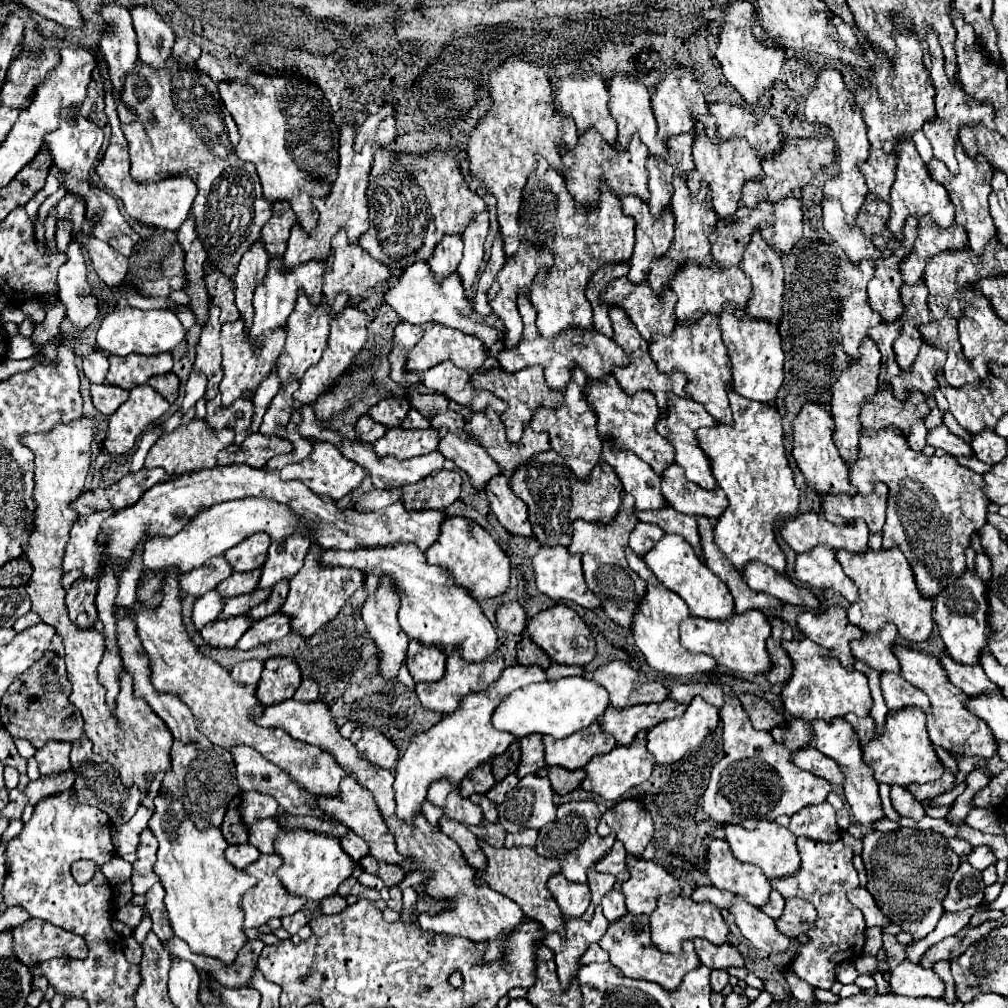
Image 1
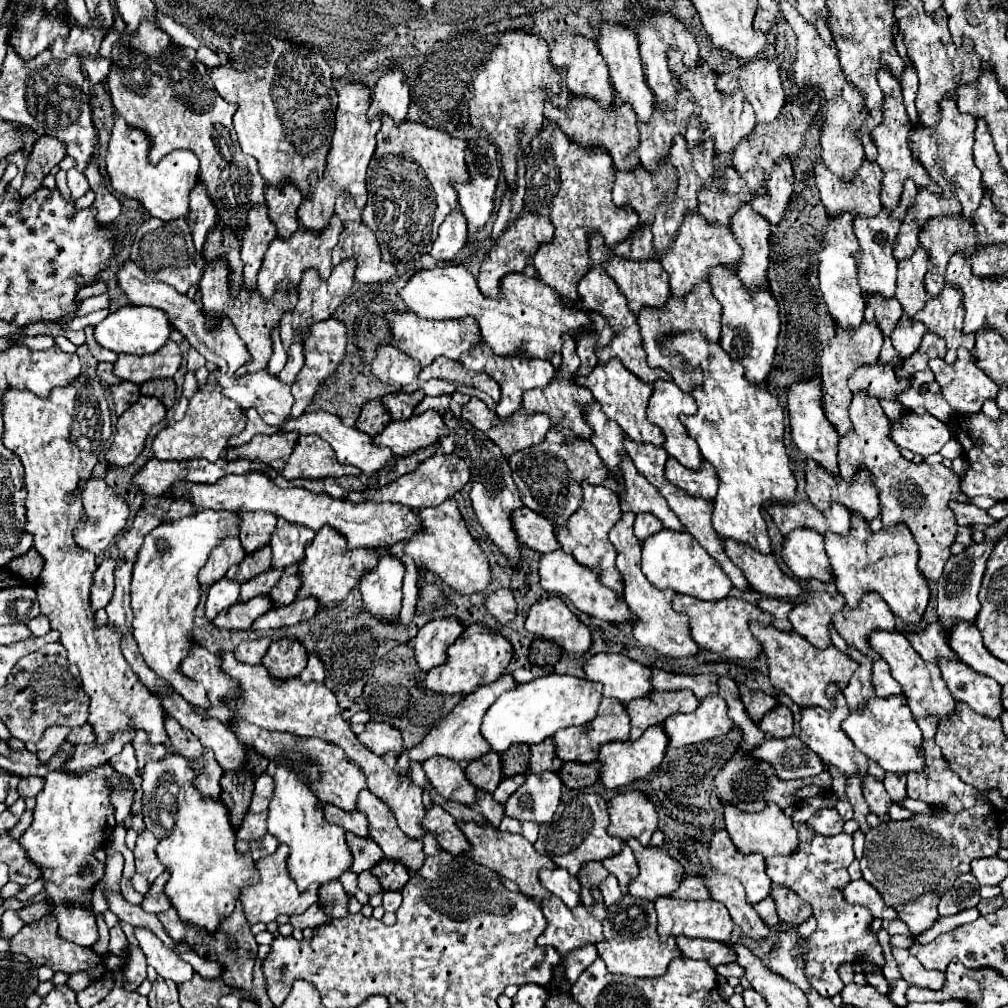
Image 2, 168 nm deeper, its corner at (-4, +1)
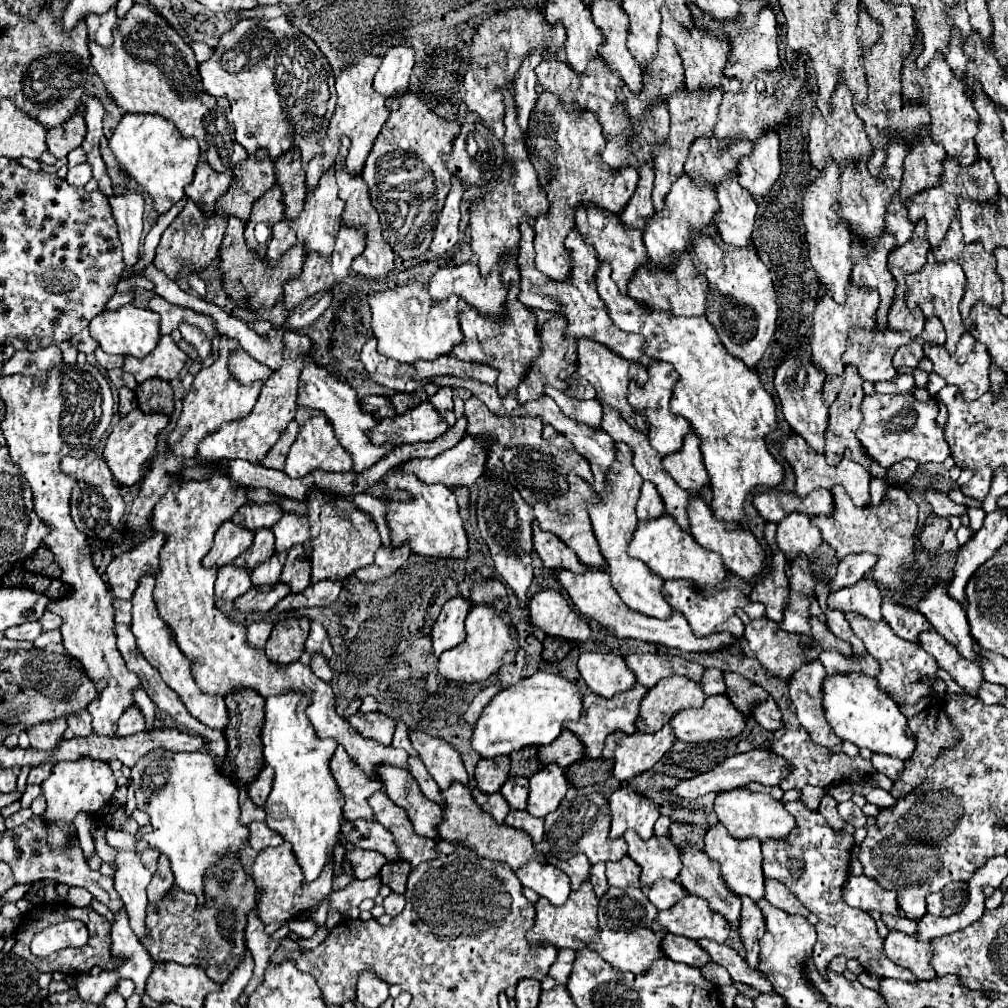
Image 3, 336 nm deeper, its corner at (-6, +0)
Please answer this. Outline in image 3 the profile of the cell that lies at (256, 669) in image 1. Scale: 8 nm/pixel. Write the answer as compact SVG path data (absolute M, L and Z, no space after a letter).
M262 621L262 623L254 623L248 627L248 633L246 633L246 641L256 647L256 649L264 649L266 641L270 639L270 633L272 633L272 625Z

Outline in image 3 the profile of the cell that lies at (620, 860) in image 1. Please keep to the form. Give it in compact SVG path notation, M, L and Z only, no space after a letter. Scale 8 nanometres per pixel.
M628 855L616 863L606 863L606 877L612 887L642 887L640 867Z

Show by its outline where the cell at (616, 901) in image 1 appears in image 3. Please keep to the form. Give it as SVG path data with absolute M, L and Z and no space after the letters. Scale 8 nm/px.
M596 863L596 865L592 865L592 885L594 885L594 893L598 895L598 897L602 897L606 891L608 891L608 881L606 881L606 873L604 873L606 869L604 869L604 863Z

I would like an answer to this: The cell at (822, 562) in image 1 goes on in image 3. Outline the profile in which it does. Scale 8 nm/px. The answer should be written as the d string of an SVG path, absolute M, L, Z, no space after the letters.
M790 513L782 523L778 523L776 543L790 563L796 555L814 555L822 543L822 535L816 525L812 525L808 515Z

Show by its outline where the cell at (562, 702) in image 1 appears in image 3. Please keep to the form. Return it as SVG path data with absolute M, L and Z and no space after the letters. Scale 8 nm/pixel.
M534 673L500 691L484 707L474 725L472 747L482 757L498 757L510 755L526 745L550 745L562 733L564 721L578 721L582 711L582 693L576 683L554 673Z

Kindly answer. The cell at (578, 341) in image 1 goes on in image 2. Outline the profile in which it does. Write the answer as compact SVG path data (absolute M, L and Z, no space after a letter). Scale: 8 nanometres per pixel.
M448 264L444 268L438 266L432 270L420 270L402 288L400 296L420 318L452 320L474 316L482 338L496 354L510 356L520 352L530 358L550 360L554 368L558 368L562 360L562 334L590 324L590 318L584 312L568 308L550 286L524 274L506 274L500 282L500 298L488 298L478 290L476 280L468 272L466 264Z

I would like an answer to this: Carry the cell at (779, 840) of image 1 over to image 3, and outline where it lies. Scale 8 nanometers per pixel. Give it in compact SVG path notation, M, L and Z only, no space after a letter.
M732 789L732 791L718 793L718 797L714 801L714 811L716 811L720 823L728 829L728 833L734 839L756 837L760 841L766 841L766 839L782 841L792 833L792 829L796 825L794 817L784 809L784 805L780 801L772 799L766 793L750 793L746 789Z

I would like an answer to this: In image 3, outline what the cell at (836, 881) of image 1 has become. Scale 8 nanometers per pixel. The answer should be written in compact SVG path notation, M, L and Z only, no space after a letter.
M790 801L784 807L790 815L796 817L796 831L790 833L790 839L782 843L782 849L774 849L774 841L762 843L764 875L782 881L800 899L800 903L818 917L818 941L812 955L818 973L826 975L826 967L830 965L830 961L838 955L844 955L846 959L858 959L860 965L876 977L914 981L914 975L910 975L910 971L890 961L882 951L882 939L876 933L876 921L872 919L872 915L846 905L840 895L842 885L848 879L848 863L850 851L854 847L854 835L848 835L844 831L834 833L828 827L826 819L822 819L822 815L818 815L816 811L806 809L802 801Z

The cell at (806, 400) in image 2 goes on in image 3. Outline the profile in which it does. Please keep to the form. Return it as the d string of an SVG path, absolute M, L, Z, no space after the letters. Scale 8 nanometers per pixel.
M786 359L776 369L774 389L782 403L784 419L790 423L792 431L800 435L818 455L824 455L826 449L826 429L828 429L828 407L822 399L822 383L824 375L812 365L812 361L804 359Z

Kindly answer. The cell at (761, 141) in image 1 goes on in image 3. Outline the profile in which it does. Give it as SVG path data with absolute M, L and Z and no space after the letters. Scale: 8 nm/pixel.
M764 9L758 15L756 27L752 33L740 35L732 41L730 63L724 73L742 81L742 87L748 87L748 81L754 79L760 71L778 71L778 29L776 15L772 9Z

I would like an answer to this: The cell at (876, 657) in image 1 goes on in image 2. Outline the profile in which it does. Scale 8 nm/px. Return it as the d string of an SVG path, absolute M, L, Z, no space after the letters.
M868 594L868 598L860 600L860 606L852 610L850 606L844 606L840 612L834 614L834 628L836 632L852 646L856 646L860 652L872 656L874 660L880 658L872 648L868 646L868 634L872 630L894 630L894 614L888 610L888 604L878 594Z

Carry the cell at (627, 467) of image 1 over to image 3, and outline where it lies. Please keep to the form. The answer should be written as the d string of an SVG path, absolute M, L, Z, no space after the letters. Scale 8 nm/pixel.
M544 387L544 393L548 397L552 397L558 407L562 407L562 411L570 417L570 419L576 419L578 423L584 423L592 429L600 429L602 425L602 403L598 403L598 399L592 399L592 401L580 401L580 399L574 399L558 389L552 389L552 387Z

